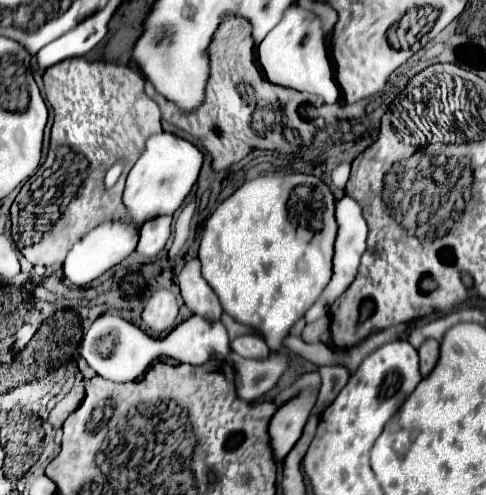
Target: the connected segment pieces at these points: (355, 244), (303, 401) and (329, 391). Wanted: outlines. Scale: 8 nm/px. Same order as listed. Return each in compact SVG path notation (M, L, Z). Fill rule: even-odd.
M342 196L340 200L336 200L336 210L334 210L334 216L336 216L336 222L338 222L338 234L336 234L336 240L334 240L334 266L332 266L332 280L330 284L324 288L324 292L320 294L320 298L314 302L314 306L304 314L306 322L314 322L316 318L320 316L326 316L328 314L328 308L330 304L352 284L352 280L356 278L356 272L358 272L358 264L360 264L360 256L364 254L366 250L366 234L368 234L368 226L366 226L366 220L362 216L362 210L360 210L360 204L350 198L350 196Z
M306 390L292 398L292 402L286 402L272 418L270 422L270 438L272 438L272 450L276 460L282 460L296 440L302 434L302 428L310 416L310 410L316 404L318 390Z
M338 364L338 366L330 366L330 368L320 368L322 374L322 400L320 402L332 402L338 392L344 388L344 384L350 378L350 372L346 366Z

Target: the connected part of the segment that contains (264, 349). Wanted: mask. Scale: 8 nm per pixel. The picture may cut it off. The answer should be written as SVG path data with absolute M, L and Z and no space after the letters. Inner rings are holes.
M246 334L246 336L238 336L236 340L230 342L232 350L244 358L256 358L256 360L262 360L266 356L270 356L270 350L264 342L262 336L258 334Z

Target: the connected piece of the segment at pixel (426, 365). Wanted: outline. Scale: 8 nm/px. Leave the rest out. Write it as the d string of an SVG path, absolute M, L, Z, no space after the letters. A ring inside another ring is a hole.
M428 338L428 340L418 348L418 354L420 354L420 374L422 374L422 376L428 376L428 374L432 372L432 368L436 366L436 362L438 362L440 342L434 340L434 338Z

